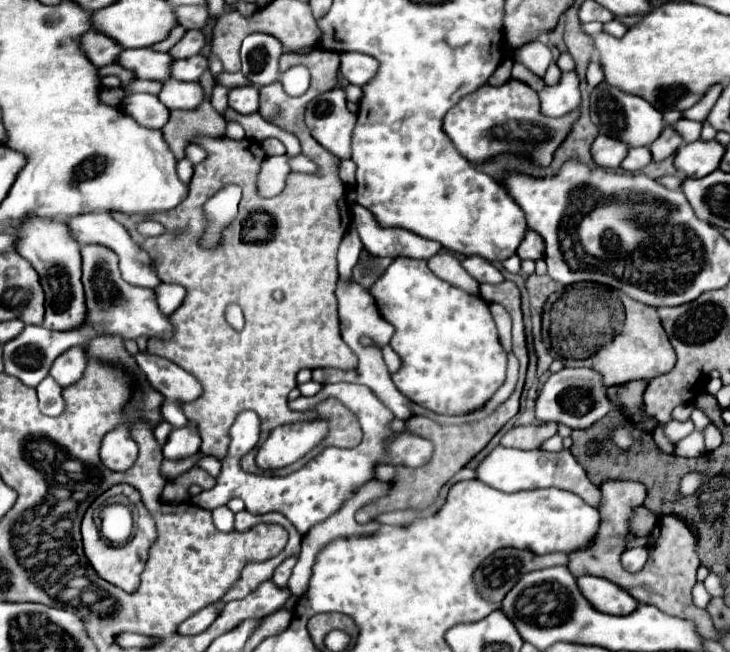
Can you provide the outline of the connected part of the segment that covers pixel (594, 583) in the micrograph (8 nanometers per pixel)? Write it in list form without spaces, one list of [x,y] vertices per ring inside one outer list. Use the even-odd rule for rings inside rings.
[[[580,576],[578,588],[582,590],[582,596],[598,610],[604,614],[614,614],[614,616],[626,616],[636,610],[638,602],[622,588],[616,584],[598,578],[598,576]]]

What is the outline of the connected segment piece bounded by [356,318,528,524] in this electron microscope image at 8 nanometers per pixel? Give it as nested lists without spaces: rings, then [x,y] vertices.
[[[512,318],[512,352],[516,354],[516,358],[520,360],[520,374],[518,374],[518,384],[512,392],[512,396],[500,404],[490,416],[486,416],[484,420],[478,420],[478,422],[466,422],[466,424],[452,424],[452,426],[442,426],[442,424],[436,424],[434,420],[430,418],[424,418],[424,416],[414,416],[414,418],[408,418],[404,420],[406,422],[406,430],[404,432],[410,432],[414,436],[422,436],[422,438],[428,438],[432,444],[434,444],[434,454],[430,458],[430,462],[426,466],[420,466],[420,468],[410,468],[410,466],[394,466],[396,468],[396,476],[394,480],[390,482],[390,490],[388,494],[368,502],[364,508],[360,508],[356,512],[356,520],[360,524],[364,522],[370,522],[376,514],[382,514],[382,512],[390,512],[390,510],[402,510],[402,508],[426,508],[434,502],[438,490],[460,470],[466,466],[468,460],[472,460],[488,442],[490,438],[518,412],[518,406],[520,406],[520,394],[522,394],[522,384],[524,384],[524,376],[526,376],[526,366],[528,366],[528,350],[526,350],[526,338],[524,338],[524,326],[522,326],[522,318]]]

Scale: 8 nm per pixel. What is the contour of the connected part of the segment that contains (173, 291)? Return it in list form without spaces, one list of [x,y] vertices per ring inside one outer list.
[[[160,284],[154,288],[158,308],[162,308],[164,314],[172,314],[184,300],[184,288],[176,284]]]

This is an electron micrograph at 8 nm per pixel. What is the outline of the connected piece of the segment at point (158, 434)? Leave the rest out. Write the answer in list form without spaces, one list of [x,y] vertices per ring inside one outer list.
[[[162,420],[162,422],[160,422],[160,424],[158,424],[158,426],[155,428],[154,436],[161,447],[163,447],[167,442],[171,429],[171,424],[169,424],[165,420]]]

